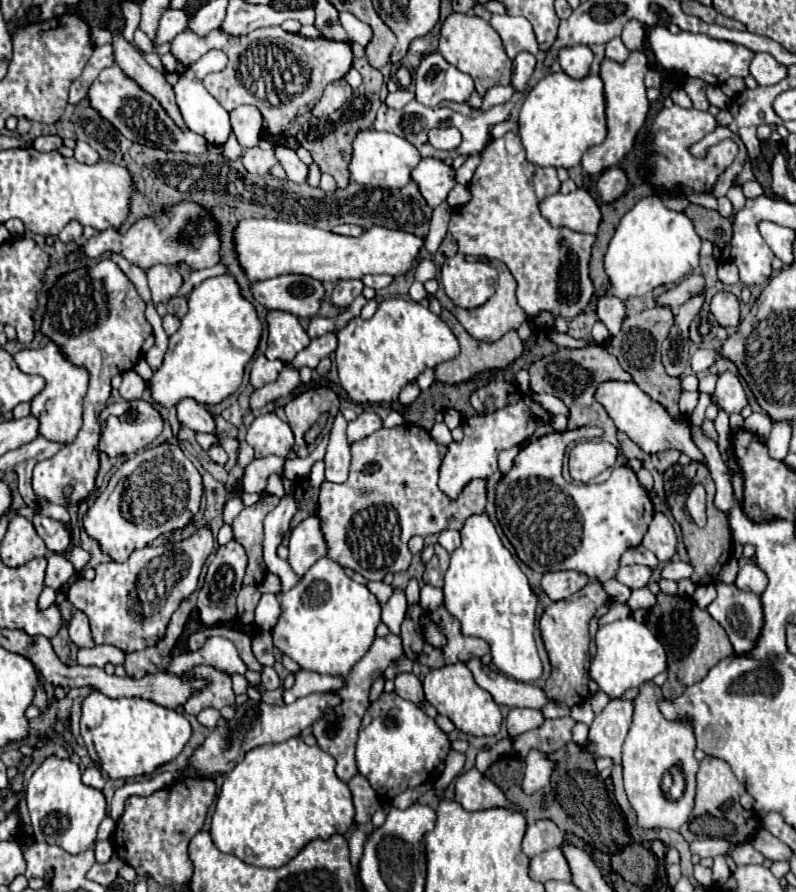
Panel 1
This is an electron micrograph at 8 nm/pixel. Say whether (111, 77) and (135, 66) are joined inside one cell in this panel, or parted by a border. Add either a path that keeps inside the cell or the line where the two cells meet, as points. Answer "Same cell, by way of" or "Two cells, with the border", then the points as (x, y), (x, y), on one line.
Two cells, with the border (116, 65), (130, 79), (135, 80), (141, 88), (144, 88), (145, 92), (151, 94), (163, 106), (166, 112)

